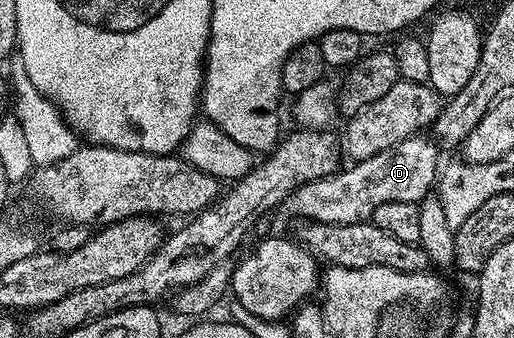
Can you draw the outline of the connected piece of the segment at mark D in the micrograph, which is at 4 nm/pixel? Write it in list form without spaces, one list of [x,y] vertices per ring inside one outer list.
[[[428,136],[408,137],[379,155],[371,155],[371,159],[356,162],[352,166],[354,169],[342,168],[330,177],[297,186],[289,197],[287,209],[297,217],[305,217],[301,219],[306,222],[346,225],[369,221],[375,209],[388,201],[419,203],[430,196],[438,184],[437,153],[438,146]]]

